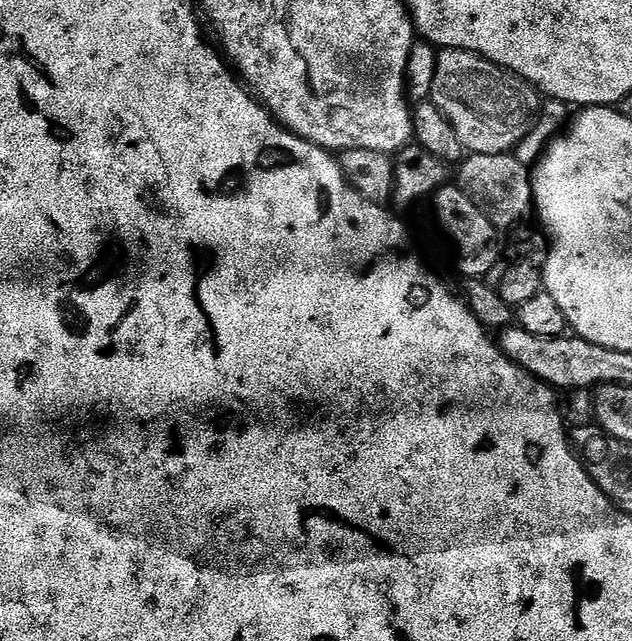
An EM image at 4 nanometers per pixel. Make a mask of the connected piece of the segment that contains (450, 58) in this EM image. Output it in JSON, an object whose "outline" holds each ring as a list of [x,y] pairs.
{"outline":[[[445,48],[438,55],[438,70],[430,101],[458,130],[465,149],[472,154],[511,153],[536,124],[542,94],[518,74],[482,58],[476,52]]]}

